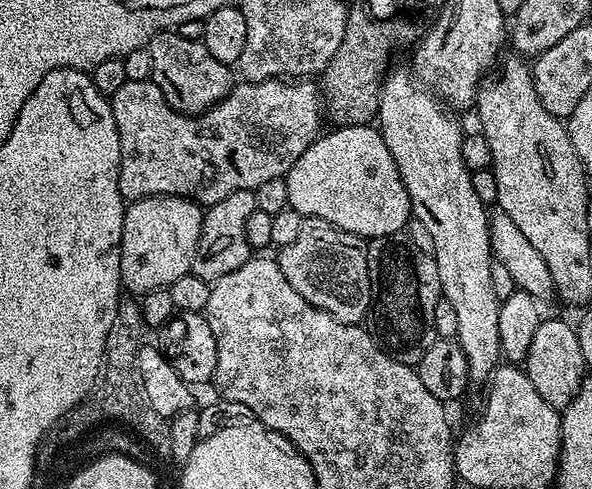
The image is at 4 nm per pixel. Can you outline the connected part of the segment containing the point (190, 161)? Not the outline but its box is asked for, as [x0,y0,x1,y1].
[109,78,324,206]

